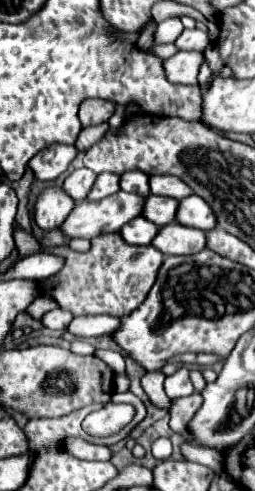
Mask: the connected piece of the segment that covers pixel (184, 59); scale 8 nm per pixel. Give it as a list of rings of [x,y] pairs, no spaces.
[[[178,52],[164,60],[166,74],[176,84],[198,84],[198,68],[202,64],[202,52]]]

